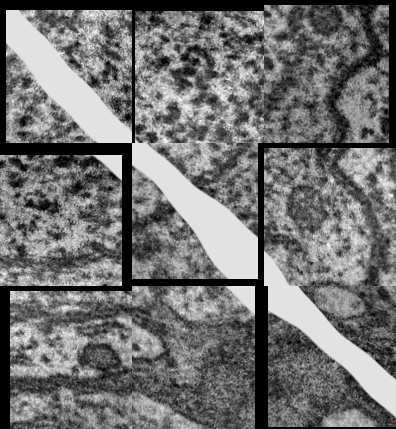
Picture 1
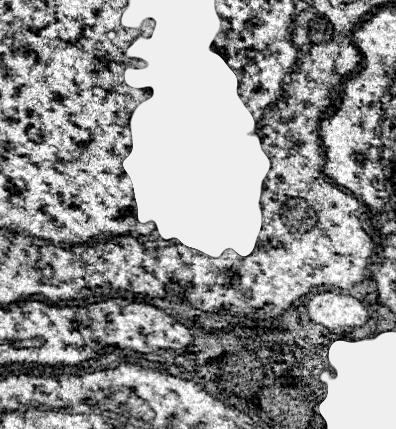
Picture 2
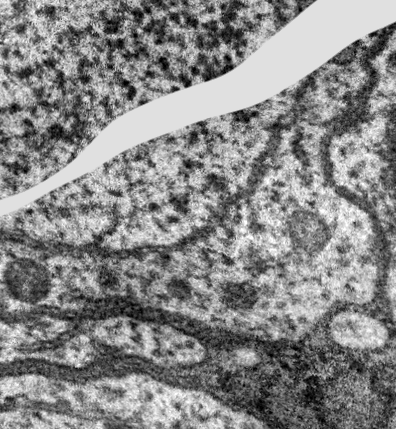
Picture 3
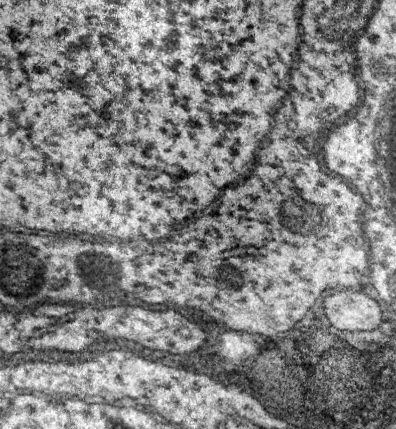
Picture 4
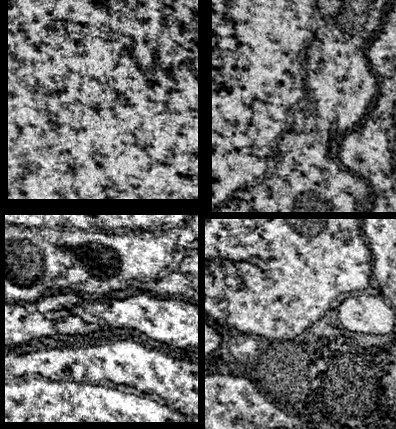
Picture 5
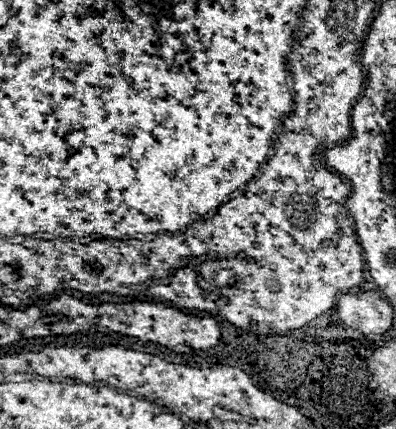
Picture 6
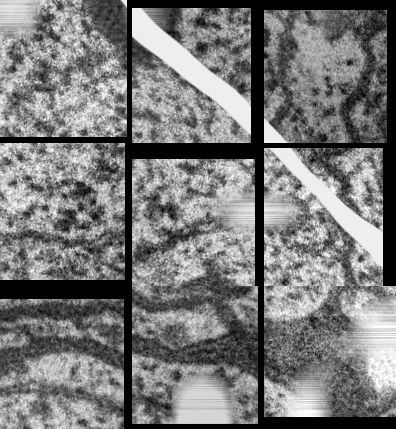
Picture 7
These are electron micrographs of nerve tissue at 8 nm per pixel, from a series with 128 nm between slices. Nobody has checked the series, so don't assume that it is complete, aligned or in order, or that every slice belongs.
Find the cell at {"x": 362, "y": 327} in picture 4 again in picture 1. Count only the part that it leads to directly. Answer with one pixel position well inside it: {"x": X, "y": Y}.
{"x": 335, "y": 301}

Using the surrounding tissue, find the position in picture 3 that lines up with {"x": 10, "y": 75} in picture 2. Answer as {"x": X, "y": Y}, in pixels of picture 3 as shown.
{"x": 0, "y": 60}

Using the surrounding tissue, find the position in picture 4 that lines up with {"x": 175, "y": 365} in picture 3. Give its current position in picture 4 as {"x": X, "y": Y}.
{"x": 164, "y": 349}

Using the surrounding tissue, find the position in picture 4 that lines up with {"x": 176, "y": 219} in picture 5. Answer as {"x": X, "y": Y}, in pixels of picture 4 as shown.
{"x": 171, "y": 227}

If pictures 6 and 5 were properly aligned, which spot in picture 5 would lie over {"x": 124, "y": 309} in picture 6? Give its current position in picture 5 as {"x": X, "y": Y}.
{"x": 129, "y": 301}

